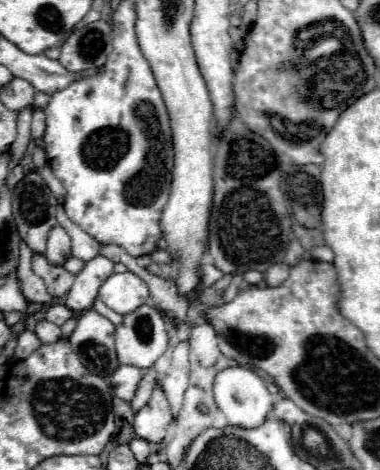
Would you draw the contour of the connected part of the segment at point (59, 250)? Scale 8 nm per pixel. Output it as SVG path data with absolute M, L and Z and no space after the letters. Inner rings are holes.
M56 225L50 235L48 235L48 249L46 249L46 259L50 265L64 265L64 261L70 257L70 237L68 233Z

